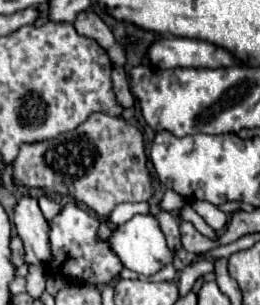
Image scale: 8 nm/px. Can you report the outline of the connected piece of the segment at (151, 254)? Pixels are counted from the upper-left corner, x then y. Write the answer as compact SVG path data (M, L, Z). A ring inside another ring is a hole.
M137 214L137 216L133 216L129 222L119 226L111 234L109 242L111 242L111 248L115 250L115 254L121 258L123 266L137 272L137 274L143 274L143 276L151 276L155 272L159 272L165 264L173 262L173 252L165 244L165 236L159 228L159 222L157 222L155 214Z

